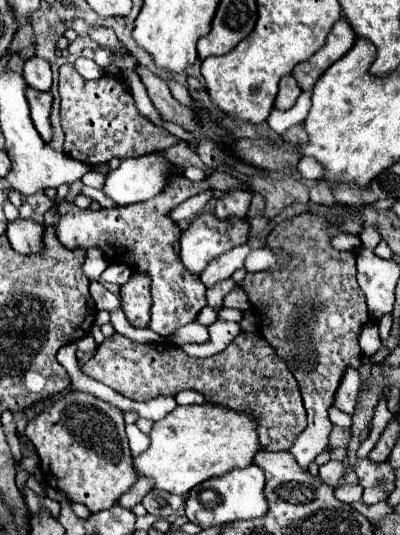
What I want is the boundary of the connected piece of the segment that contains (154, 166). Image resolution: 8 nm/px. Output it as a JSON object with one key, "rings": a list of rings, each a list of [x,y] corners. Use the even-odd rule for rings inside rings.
{"rings":[[[159,151],[155,153],[147,153],[143,157],[133,157],[133,159],[127,159],[127,161],[121,161],[121,165],[111,171],[107,175],[107,183],[103,187],[103,191],[119,205],[131,205],[131,203],[139,203],[139,201],[145,201],[145,199],[153,199],[155,195],[159,195],[167,183],[175,177],[183,173],[181,167],[175,167],[165,155],[161,155]]]}

